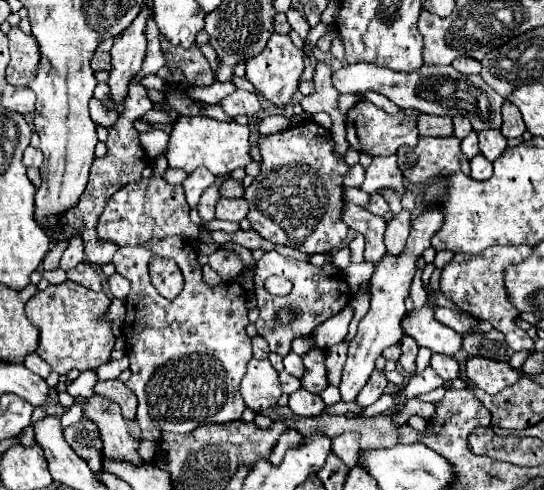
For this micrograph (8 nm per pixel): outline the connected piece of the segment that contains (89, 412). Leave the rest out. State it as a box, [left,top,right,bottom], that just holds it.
[84,395,142,465]

